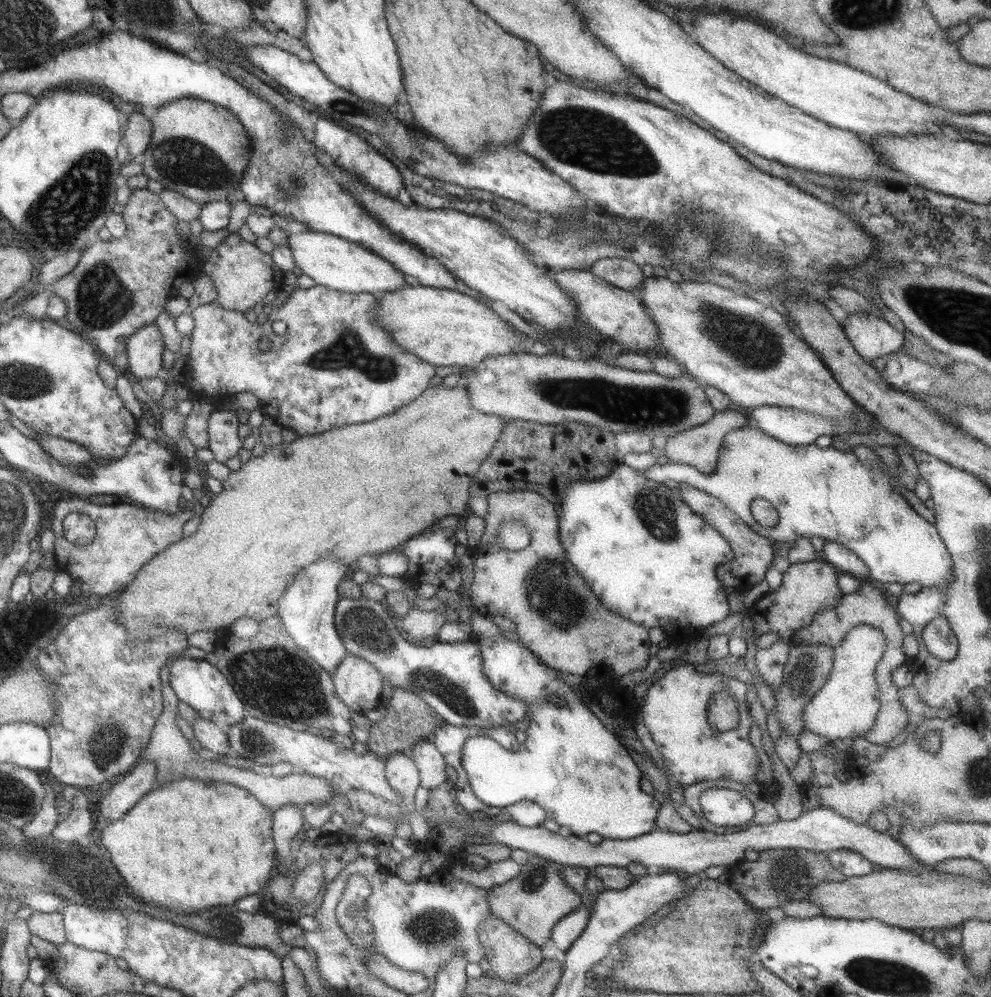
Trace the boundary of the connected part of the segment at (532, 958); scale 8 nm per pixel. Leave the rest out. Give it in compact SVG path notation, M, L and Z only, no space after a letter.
M487 917L479 923L478 940L480 945L483 946L485 959L490 964L490 974L505 981L515 981L525 973L533 971L544 959L538 946L513 931L497 917Z

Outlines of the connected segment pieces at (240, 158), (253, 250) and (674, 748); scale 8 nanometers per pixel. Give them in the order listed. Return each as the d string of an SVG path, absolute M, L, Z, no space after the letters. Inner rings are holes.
M178 98L147 114L153 131L139 159L142 174L149 180L156 180L164 189L173 189L201 206L211 201L225 201L230 192L238 192L241 175L249 163L251 146L240 120L231 111L205 100Z
M229 233L223 241L211 250L209 257L201 265L201 270L209 275L213 285L215 285L217 296L215 296L214 302L221 305L225 310L234 310L242 313L247 308L253 308L257 302L263 300L263 297L271 289L278 288L279 285L283 284L284 272L277 268L271 255L261 252L253 243L241 239L237 233Z
M693 664L674 666L658 679L653 679L644 695L641 722L647 728L657 752L663 758L665 768L682 786L703 780L727 778L749 784L755 781L759 759L747 739L752 721L745 704L744 682L719 673L697 672ZM727 691L737 703L739 724L737 728L723 732L713 731L707 724L707 703L711 693Z

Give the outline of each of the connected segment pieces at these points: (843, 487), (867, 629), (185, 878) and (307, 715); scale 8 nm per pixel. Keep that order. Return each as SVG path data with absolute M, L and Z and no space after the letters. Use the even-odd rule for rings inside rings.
M750 418L745 427L730 431L723 439L718 453L715 471L711 474L699 473L695 468L680 463L653 464L643 471L643 478L653 482L689 484L712 497L719 499L729 510L733 511L744 524L747 524L757 535L767 537L774 542L793 544L801 537L823 538L835 541L854 552L867 567L870 580L879 585L885 582L909 584L917 582L923 588L947 588L953 580L953 563L949 551L938 536L934 524L925 522L908 504L907 500L889 484L889 479L897 476L897 469L889 469L888 465L867 465L857 460L852 452L839 452L835 448L817 448L815 444L808 446L788 446L779 440L766 436ZM755 498L765 498L778 512L779 520L771 528L763 528L753 520L749 512L749 504Z
M869 625L851 628L841 642L833 647L832 670L828 679L803 708L805 729L830 741L836 738L863 736L871 729L880 707L880 690L874 679L874 671L885 651L885 636Z
M181 778L147 791L117 820L99 823L100 842L127 882L133 896L177 913L231 906L243 896L261 894L269 883L276 850L271 838L272 814L249 791L219 781Z
M276 614L258 622L257 633L249 639L231 635L225 642L217 644L213 651L206 653L205 660L217 668L218 672L233 686L243 703L244 714L296 731L306 728L331 730L334 734L351 733L350 709L337 696L330 675L297 646L287 634L281 618Z

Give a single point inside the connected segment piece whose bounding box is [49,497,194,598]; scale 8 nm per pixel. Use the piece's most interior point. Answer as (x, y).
(126, 537)

